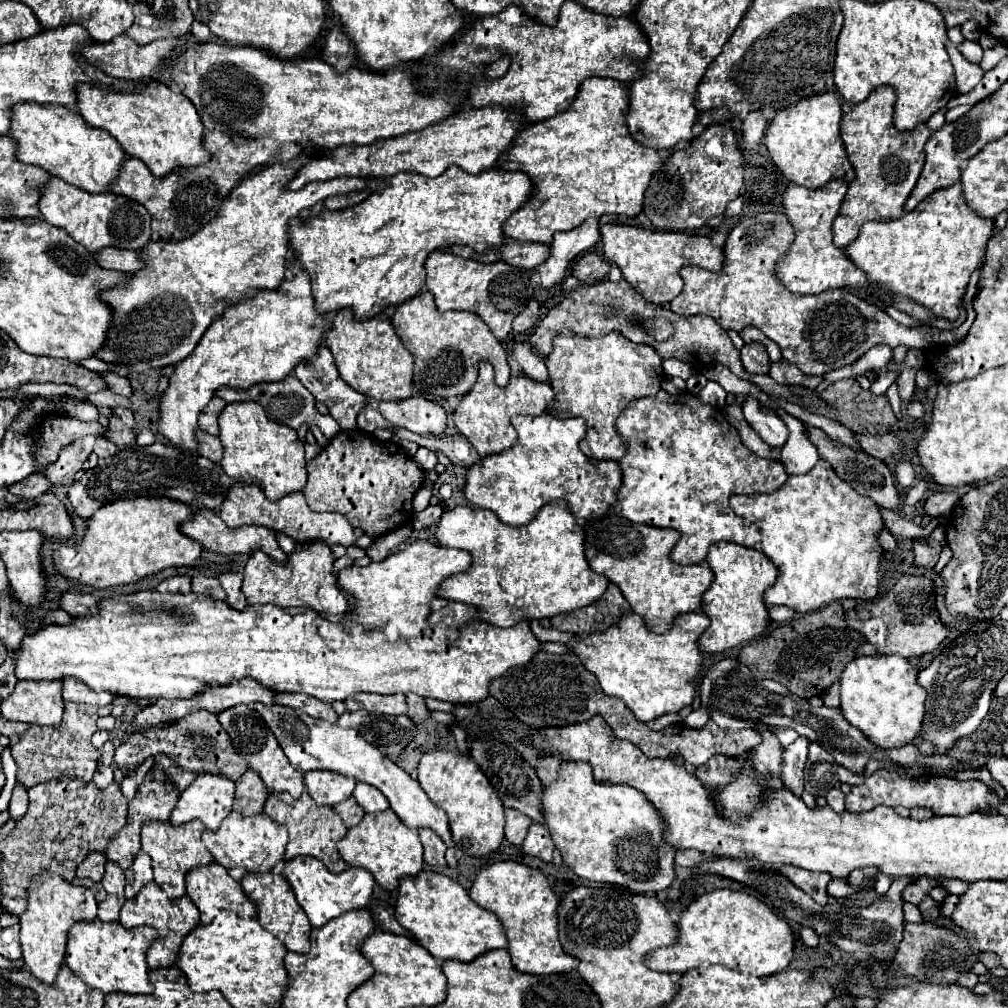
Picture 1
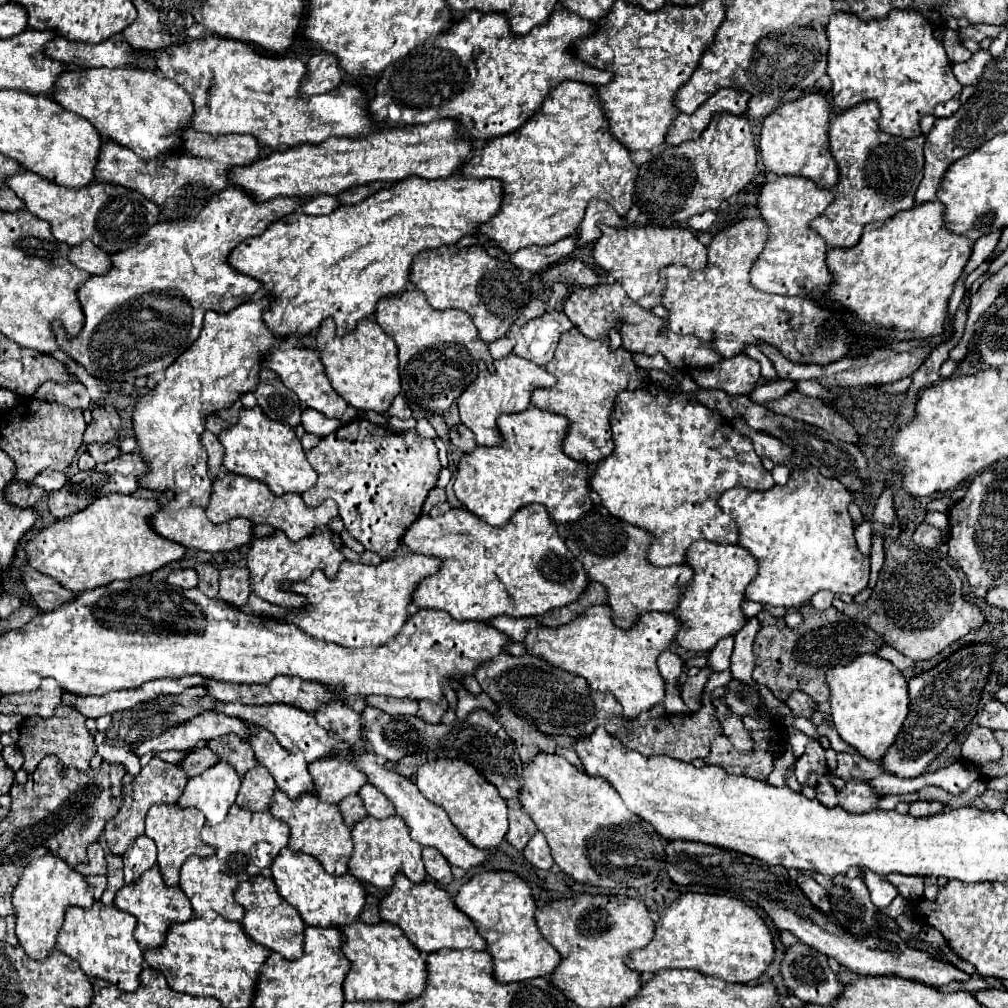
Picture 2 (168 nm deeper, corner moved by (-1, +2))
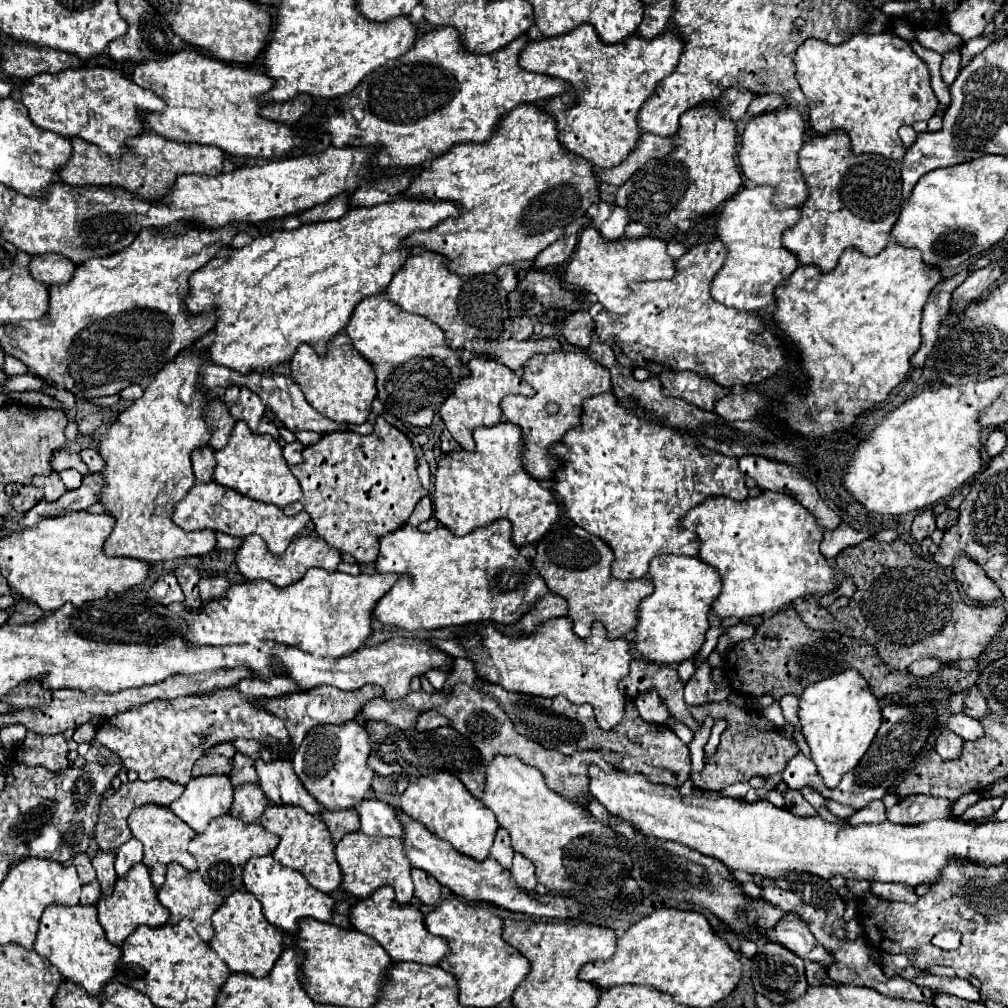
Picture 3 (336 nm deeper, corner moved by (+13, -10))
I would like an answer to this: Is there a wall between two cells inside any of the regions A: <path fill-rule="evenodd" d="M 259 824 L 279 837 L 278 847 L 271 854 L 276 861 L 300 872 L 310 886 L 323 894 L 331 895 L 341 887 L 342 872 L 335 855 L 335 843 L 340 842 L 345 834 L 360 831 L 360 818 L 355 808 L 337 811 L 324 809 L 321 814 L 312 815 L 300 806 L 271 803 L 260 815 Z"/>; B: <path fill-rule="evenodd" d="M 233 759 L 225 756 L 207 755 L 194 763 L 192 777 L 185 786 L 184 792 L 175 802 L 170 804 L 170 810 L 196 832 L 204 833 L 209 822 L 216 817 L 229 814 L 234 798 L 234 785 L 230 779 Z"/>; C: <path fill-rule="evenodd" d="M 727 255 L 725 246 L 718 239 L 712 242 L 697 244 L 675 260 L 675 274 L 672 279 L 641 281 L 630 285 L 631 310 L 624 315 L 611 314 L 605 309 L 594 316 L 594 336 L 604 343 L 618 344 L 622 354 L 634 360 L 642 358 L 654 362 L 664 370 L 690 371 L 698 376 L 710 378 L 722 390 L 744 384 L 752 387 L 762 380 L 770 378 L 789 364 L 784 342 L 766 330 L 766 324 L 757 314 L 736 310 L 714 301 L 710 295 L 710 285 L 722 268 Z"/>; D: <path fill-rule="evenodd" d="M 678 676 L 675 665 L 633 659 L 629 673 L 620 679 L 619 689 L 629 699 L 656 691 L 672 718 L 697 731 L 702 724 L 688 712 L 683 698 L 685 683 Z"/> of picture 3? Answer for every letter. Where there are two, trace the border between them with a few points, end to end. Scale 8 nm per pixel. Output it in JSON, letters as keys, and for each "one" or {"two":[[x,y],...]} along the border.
{"A":{"two":[[319,815],[331,839],[335,842]]},"B":{"two":[[228,776],[223,774],[204,774],[193,777]]},"C":"one","D":"one"}

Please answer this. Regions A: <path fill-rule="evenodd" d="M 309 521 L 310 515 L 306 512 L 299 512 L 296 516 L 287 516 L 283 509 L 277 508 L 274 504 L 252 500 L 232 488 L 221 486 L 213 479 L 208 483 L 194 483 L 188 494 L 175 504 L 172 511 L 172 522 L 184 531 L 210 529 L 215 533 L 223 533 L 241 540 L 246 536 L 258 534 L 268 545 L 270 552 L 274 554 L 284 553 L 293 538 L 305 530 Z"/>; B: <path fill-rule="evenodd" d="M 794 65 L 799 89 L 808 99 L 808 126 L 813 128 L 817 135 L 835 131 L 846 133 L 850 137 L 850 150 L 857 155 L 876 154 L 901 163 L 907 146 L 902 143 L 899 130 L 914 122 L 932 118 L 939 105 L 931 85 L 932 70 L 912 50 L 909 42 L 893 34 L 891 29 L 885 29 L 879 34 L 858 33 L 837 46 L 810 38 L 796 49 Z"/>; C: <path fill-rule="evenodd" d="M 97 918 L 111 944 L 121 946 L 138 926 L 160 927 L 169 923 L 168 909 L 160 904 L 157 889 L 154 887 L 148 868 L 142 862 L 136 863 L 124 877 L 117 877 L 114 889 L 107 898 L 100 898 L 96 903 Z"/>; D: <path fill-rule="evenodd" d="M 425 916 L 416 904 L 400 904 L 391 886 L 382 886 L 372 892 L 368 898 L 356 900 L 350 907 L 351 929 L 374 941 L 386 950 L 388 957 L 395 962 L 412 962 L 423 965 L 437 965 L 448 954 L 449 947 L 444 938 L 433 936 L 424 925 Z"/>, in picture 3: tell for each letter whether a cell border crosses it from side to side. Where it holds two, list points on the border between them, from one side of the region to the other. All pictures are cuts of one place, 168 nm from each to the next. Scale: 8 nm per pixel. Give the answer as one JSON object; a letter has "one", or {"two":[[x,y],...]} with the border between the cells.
{"A":"one","B":"one","C":"one","D":"one"}

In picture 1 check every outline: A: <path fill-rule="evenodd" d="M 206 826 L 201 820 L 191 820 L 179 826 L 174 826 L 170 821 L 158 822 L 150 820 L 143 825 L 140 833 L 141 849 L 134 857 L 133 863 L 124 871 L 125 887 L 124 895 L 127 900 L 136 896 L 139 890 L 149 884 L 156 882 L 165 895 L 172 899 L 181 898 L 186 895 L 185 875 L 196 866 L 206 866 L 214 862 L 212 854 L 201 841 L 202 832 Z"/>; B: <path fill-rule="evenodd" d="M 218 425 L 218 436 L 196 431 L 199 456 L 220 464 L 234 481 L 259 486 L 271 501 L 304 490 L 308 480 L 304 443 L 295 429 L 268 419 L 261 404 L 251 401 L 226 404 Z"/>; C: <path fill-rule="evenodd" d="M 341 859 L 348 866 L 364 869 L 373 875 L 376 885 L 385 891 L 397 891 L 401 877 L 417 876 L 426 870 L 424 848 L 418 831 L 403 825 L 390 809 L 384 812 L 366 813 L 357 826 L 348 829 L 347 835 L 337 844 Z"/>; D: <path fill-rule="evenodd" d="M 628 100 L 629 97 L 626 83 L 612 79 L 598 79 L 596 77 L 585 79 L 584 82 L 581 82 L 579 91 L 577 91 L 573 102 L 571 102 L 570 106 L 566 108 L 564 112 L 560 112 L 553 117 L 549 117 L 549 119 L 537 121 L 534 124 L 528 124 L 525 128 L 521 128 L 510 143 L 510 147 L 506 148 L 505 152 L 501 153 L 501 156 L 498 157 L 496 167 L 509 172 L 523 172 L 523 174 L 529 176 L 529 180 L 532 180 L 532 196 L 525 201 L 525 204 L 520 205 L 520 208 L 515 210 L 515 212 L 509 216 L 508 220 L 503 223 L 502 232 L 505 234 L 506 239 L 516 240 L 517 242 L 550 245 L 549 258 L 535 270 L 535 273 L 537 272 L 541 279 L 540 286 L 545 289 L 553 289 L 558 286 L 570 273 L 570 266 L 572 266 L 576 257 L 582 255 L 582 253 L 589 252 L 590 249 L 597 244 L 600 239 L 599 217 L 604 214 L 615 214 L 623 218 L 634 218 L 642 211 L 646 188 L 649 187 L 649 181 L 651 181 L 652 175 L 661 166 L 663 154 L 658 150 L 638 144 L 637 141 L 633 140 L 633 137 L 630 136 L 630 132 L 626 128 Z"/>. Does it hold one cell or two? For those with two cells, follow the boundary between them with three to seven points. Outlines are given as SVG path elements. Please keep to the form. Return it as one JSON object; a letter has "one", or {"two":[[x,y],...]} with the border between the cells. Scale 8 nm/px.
{"A":{"two":[[141,849],[150,857],[154,880]]},"B":{"two":[[218,436],[222,446],[220,463]]},"C":"one","D":{"two":[[598,217],[589,215],[573,229],[558,231],[552,237],[550,245]]}}

